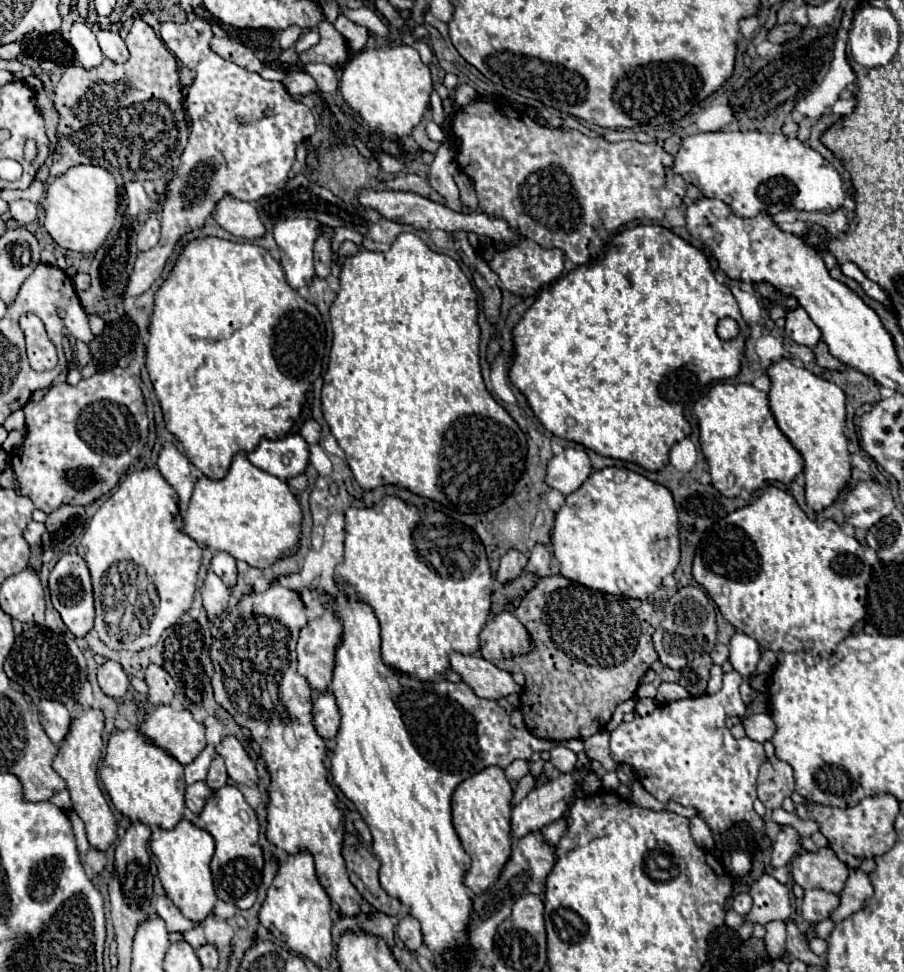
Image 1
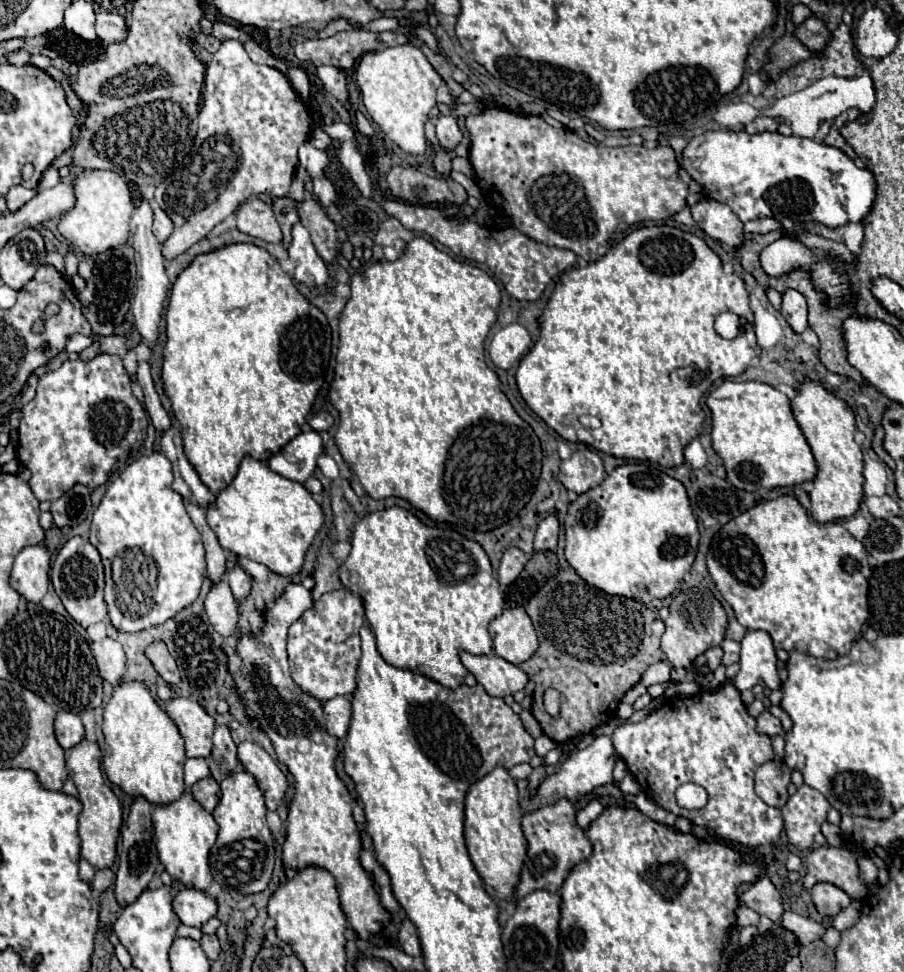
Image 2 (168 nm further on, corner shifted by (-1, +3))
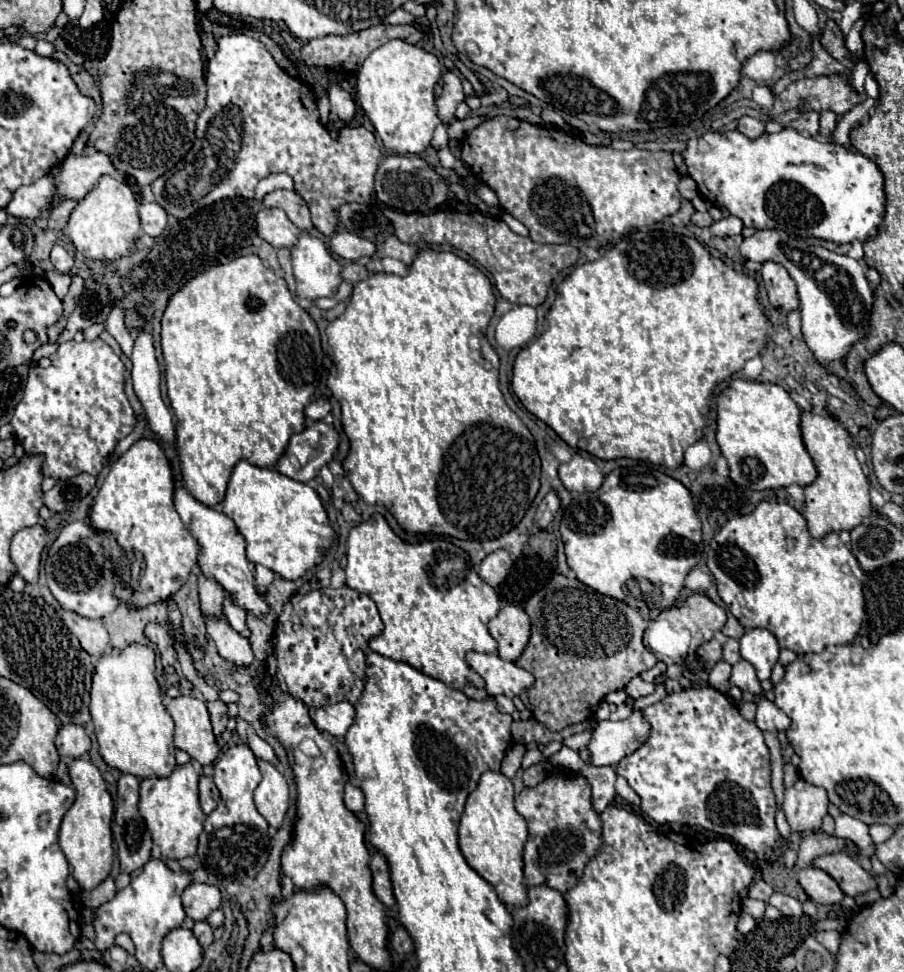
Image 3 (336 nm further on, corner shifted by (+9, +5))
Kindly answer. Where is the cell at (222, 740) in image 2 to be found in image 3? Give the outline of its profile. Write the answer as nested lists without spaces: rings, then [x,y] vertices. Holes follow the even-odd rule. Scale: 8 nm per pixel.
[[[222,700],[210,702],[210,704],[208,704],[208,712],[210,712],[210,722],[212,722],[212,728],[214,728],[214,734],[216,734],[216,738],[220,740],[220,734],[226,730],[226,722],[228,722],[226,704],[224,704]]]

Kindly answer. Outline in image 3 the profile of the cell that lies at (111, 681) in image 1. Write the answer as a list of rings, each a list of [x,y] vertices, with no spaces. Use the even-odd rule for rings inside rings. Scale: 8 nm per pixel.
[[[62,612],[62,618],[70,632],[78,638],[80,646],[94,658],[102,658],[110,650],[110,634],[100,620],[82,618],[74,612]]]

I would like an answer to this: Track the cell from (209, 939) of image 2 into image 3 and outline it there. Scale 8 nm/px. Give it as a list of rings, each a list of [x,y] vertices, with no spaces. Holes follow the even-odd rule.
[[[196,922],[196,926],[194,926],[192,932],[194,932],[194,936],[196,936],[196,940],[200,942],[202,948],[208,948],[212,944],[212,940],[214,940],[212,928],[206,922]]]

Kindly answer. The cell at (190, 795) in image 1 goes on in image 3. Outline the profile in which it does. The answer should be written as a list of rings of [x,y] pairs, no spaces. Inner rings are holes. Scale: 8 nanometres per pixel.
[[[200,776],[198,788],[200,788],[200,806],[202,806],[202,812],[210,814],[216,808],[216,804],[220,802],[220,792],[214,786],[212,778],[208,778],[208,776]]]

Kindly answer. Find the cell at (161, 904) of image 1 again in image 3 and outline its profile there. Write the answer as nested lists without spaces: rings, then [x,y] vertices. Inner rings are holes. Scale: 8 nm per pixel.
[[[190,884],[182,894],[182,904],[188,918],[206,920],[210,912],[220,908],[220,890],[212,884]]]

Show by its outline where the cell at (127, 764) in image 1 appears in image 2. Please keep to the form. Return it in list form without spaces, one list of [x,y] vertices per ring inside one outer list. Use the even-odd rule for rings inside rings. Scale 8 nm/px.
[[[130,680],[114,686],[104,706],[102,734],[106,740],[104,772],[130,796],[144,796],[154,806],[178,800],[184,792],[184,740],[176,722],[160,708],[146,682]]]

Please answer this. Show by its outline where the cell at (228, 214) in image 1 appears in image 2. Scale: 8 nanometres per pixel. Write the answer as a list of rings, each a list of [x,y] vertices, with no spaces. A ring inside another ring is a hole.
[[[250,200],[246,204],[240,204],[236,218],[238,218],[238,228],[244,234],[250,234],[274,244],[282,242],[282,230],[276,222],[274,210],[262,200]]]

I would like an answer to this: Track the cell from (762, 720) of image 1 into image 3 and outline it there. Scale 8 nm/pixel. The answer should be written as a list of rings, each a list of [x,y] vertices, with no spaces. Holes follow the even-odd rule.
[[[762,698],[758,702],[758,710],[756,710],[756,718],[754,718],[756,726],[760,730],[772,730],[772,732],[778,732],[778,730],[786,730],[790,726],[790,718],[770,700]]]

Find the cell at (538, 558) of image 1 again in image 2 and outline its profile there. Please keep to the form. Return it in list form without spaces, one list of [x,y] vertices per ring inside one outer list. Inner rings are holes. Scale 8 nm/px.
[[[556,514],[546,516],[536,530],[536,540],[534,540],[534,550],[556,550],[558,544],[558,534],[560,534],[560,524]]]

